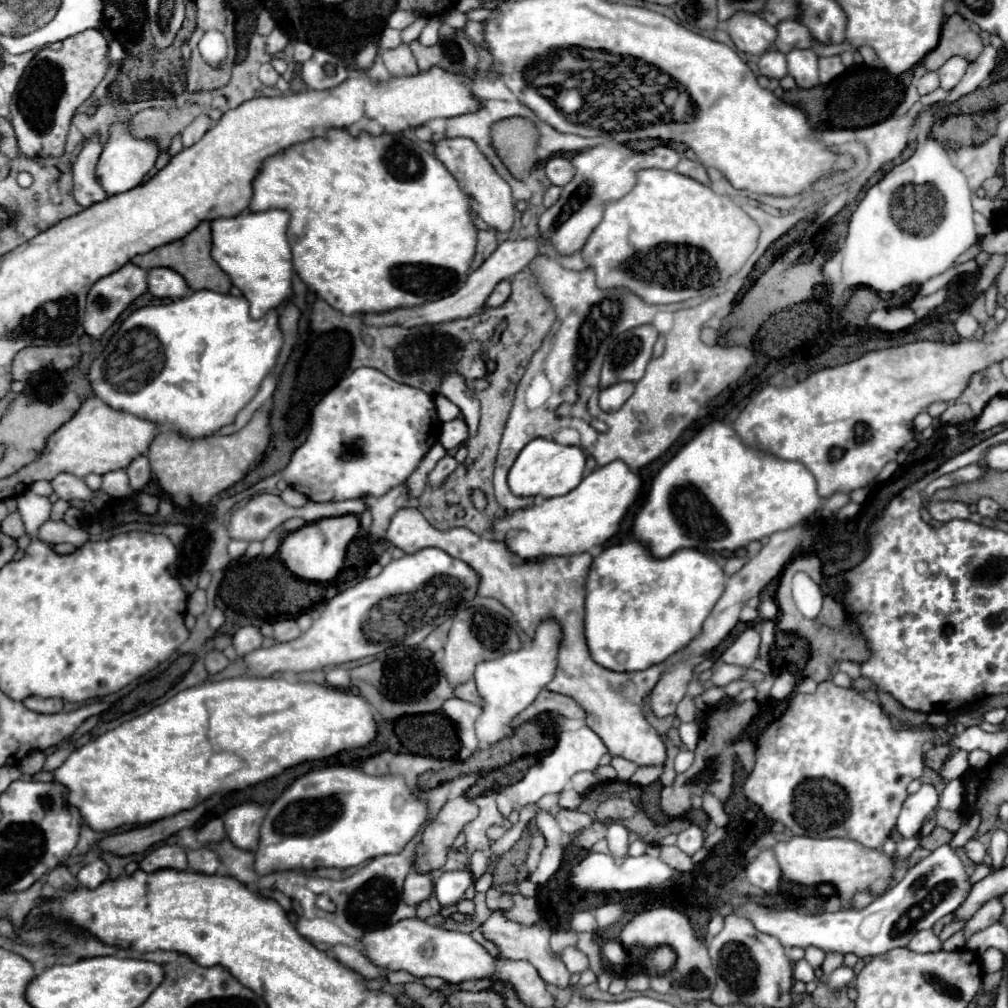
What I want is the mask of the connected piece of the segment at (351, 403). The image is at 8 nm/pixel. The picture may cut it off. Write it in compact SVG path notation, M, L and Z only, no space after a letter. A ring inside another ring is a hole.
M360 367L314 407L310 435L280 475L316 503L382 497L416 469L430 445L438 441L440 425L428 393L402 385L378 369Z

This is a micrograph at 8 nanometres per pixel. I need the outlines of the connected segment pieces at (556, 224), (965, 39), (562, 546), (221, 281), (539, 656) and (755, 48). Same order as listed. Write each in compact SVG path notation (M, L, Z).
M612 141L610 145L596 145L588 151L576 153L570 157L576 167L574 179L562 187L560 199L540 215L540 237L550 241L558 253L570 255L580 251L586 243L586 237L594 231L594 225L602 221L602 209L610 201L622 199L636 185L636 173L640 169L674 169L680 161L680 155L674 149L650 149L648 153L638 153L626 147L624 143Z
M956 13L956 15L948 17L948 21L944 23L938 47L922 59L922 65L928 71L936 71L954 55L964 57L966 61L972 63L982 53L982 49L984 49L984 45L982 45L980 35L976 31L972 31L968 27L968 23Z
M612 461L594 469L568 495L544 499L540 505L516 509L512 515L492 521L490 535L496 541L504 541L506 549L524 561L580 555L594 545L604 545L618 531L622 517L638 497L640 485L640 477L632 473L624 461Z
M202 221L196 229L192 229L186 237L182 239L176 239L168 245L162 245L162 247L156 247L144 255L138 255L132 259L132 263L136 263L138 267L142 269L154 269L154 267L170 267L174 269L176 273L180 273L188 287L192 291L200 291L200 289L210 289L210 291L216 291L216 293L228 293L230 291L230 279L228 275L212 261L210 257L210 223L208 221Z
M548 617L546 621L540 621L536 637L524 643L518 651L476 665L474 681L478 687L478 695L482 697L482 713L476 721L476 735L482 745L492 745L500 741L510 729L514 729L518 715L552 681L554 669L558 665L560 643L562 643L562 627L558 625L558 621Z
M736 13L726 23L726 31L732 37L738 51L750 53L750 55L762 55L774 47L774 27L766 23L760 15L750 13Z

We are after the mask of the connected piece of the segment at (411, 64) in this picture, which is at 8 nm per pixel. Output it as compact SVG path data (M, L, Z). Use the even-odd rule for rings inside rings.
M400 45L398 49L386 49L382 51L382 61L390 75L416 75L418 65L408 45Z

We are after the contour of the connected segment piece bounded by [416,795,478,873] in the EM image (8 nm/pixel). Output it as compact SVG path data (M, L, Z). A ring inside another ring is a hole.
M466 795L450 799L438 813L436 823L430 823L424 829L420 855L416 859L418 869L424 873L440 869L446 863L448 845L452 845L462 827L474 817L478 817L478 805L472 799L468 799Z

